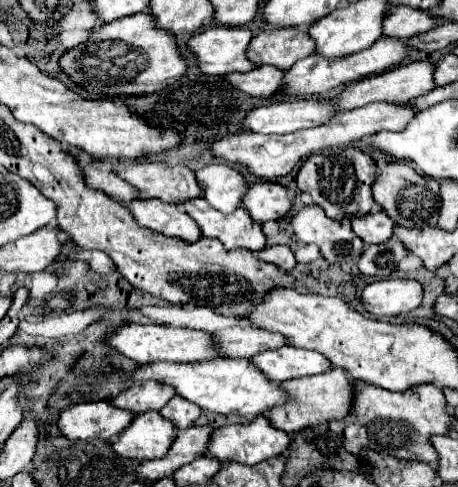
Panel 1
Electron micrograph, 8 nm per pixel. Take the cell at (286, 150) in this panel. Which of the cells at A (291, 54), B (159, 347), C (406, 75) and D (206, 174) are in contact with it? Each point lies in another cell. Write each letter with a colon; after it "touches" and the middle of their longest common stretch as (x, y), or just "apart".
A: apart
B: apart
C: touches (373, 102)
D: touches (226, 163)

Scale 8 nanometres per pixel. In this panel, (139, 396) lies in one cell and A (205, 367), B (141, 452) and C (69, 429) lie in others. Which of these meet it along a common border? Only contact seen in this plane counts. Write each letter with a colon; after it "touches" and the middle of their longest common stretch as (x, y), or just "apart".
A: touches (157, 381)
B: touches (147, 410)
C: touches (120, 408)

